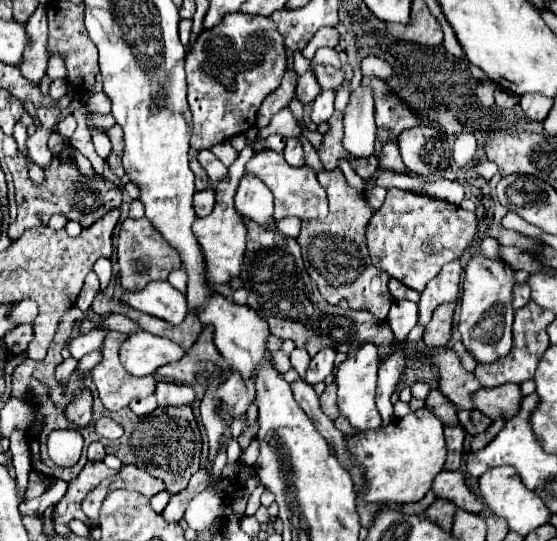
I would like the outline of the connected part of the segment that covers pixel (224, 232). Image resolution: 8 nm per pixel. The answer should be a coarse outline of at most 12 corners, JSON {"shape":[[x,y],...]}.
{"shape":[[258,128],[216,184],[216,206],[192,226],[210,284],[242,270],[248,228],[232,198]]}

